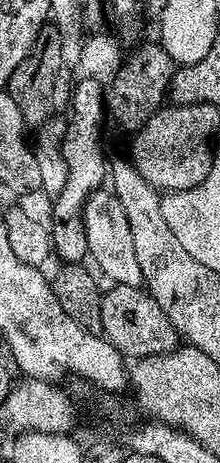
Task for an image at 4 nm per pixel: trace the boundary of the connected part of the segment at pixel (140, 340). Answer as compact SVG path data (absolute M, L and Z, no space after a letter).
M128 284L110 285L111 289L103 292L101 302L101 333L103 339L108 340L124 358L132 361L144 360L147 356L160 356L180 347L181 337L179 331L165 318L165 310L157 306L157 302L146 287L134 288Z

